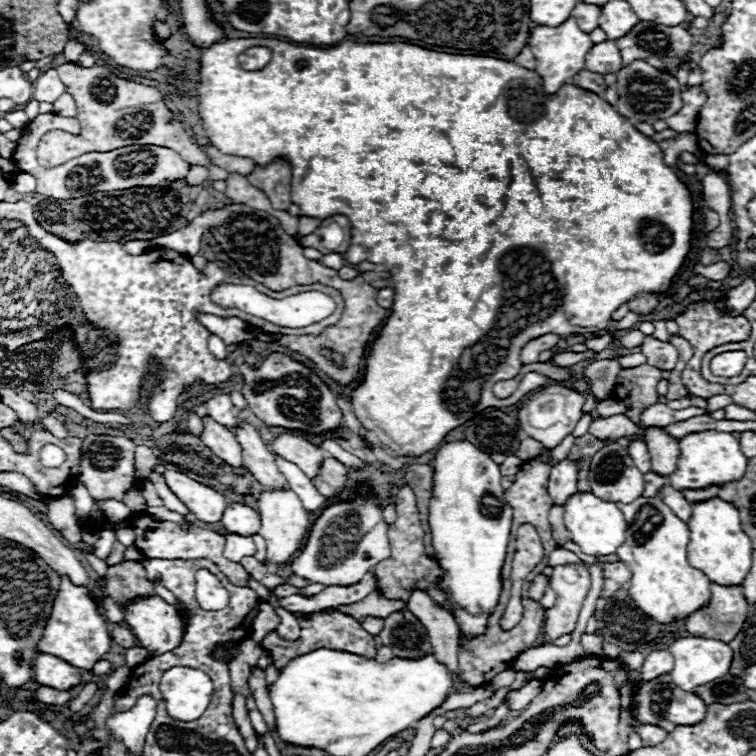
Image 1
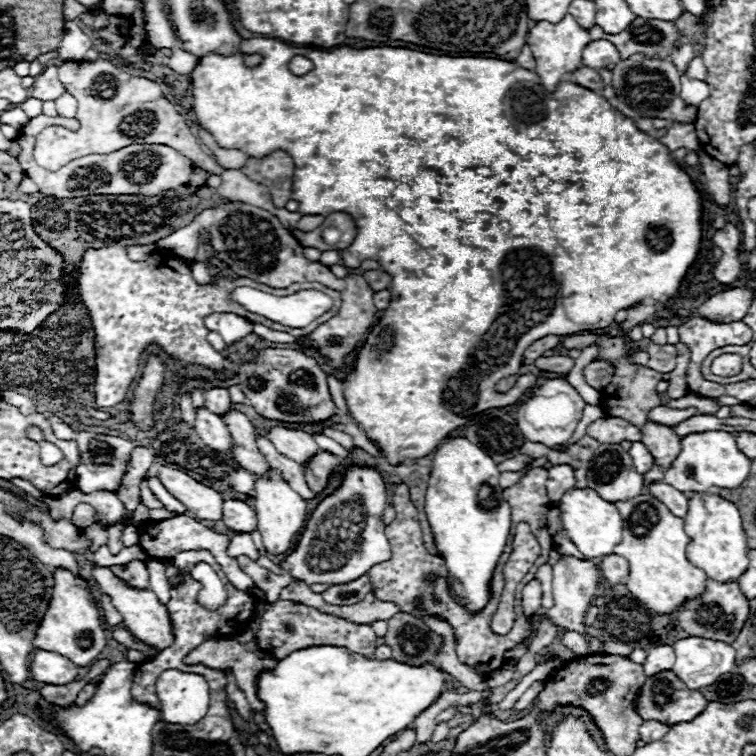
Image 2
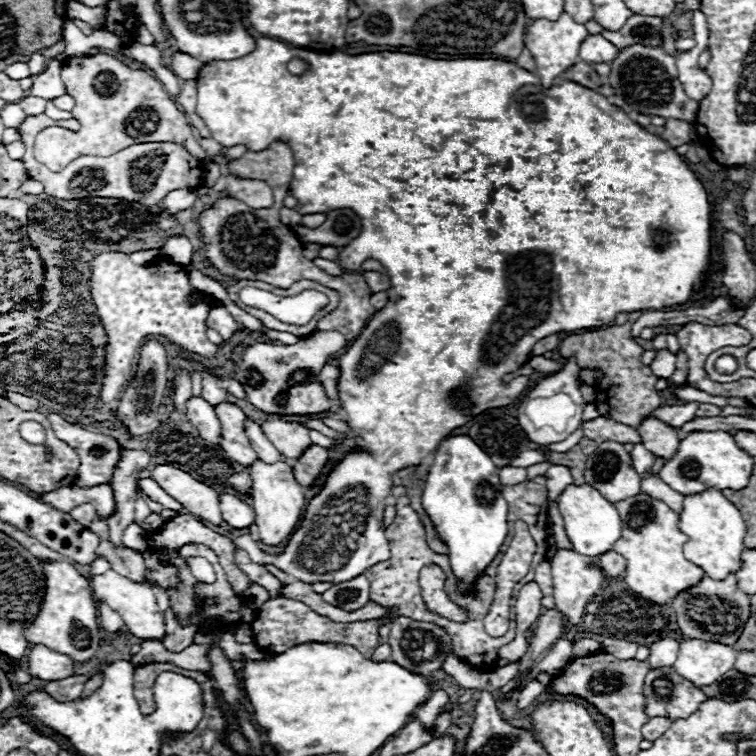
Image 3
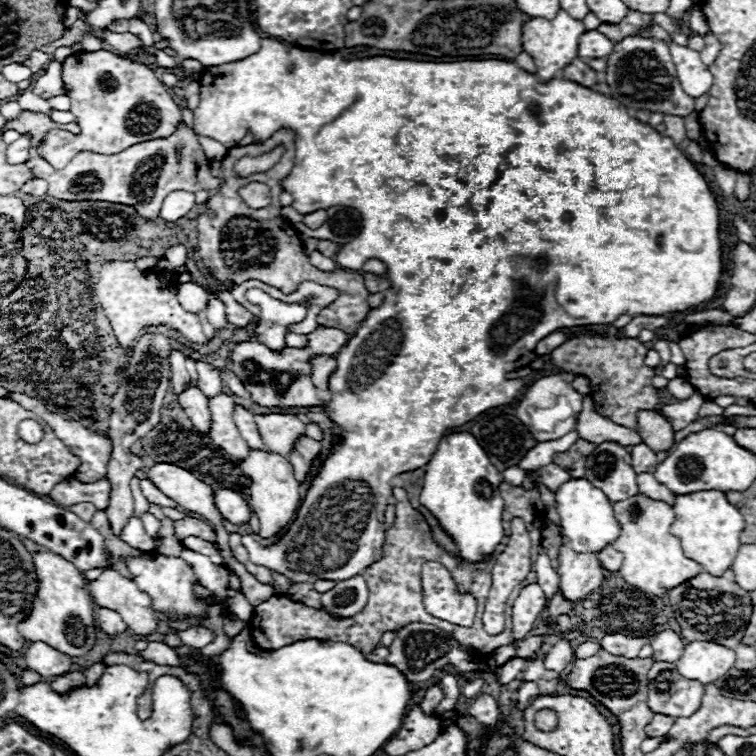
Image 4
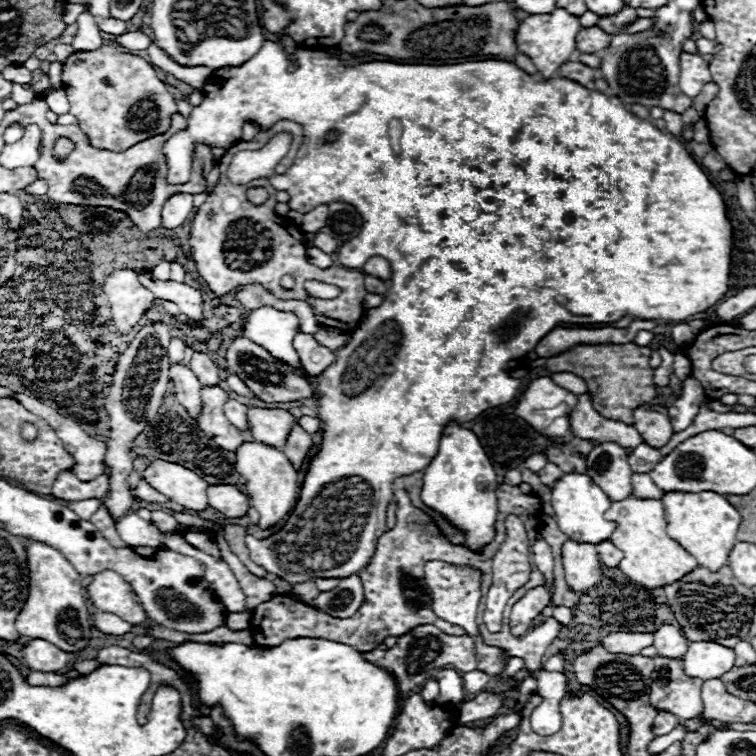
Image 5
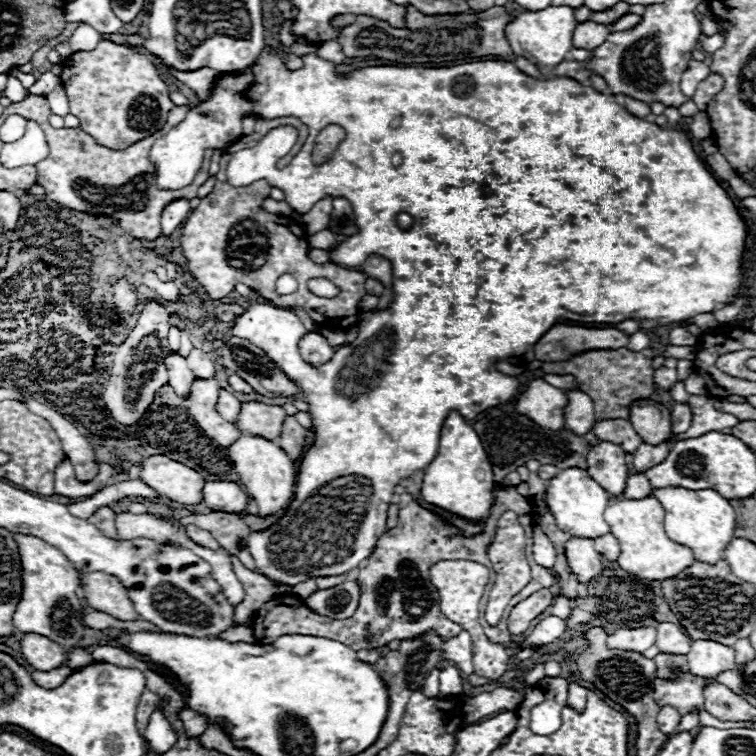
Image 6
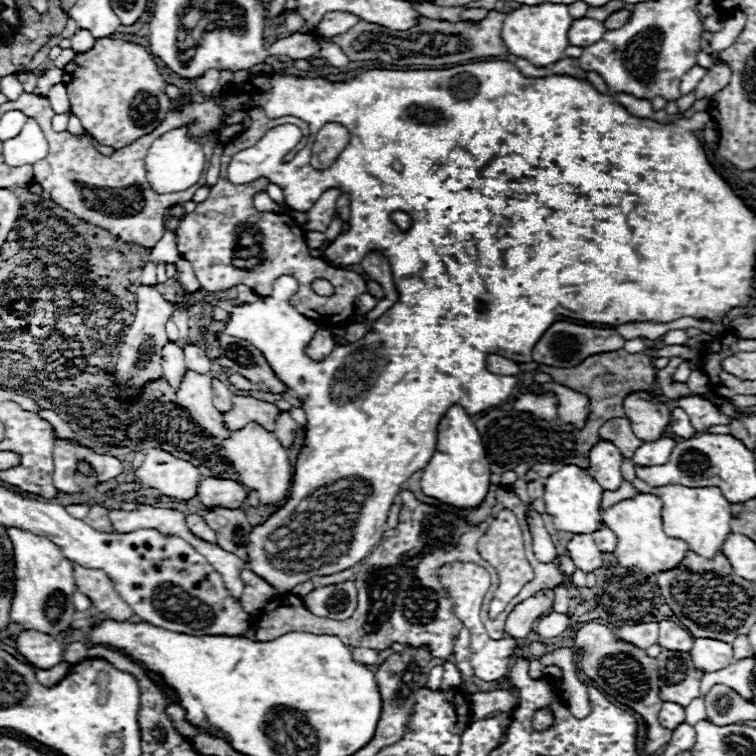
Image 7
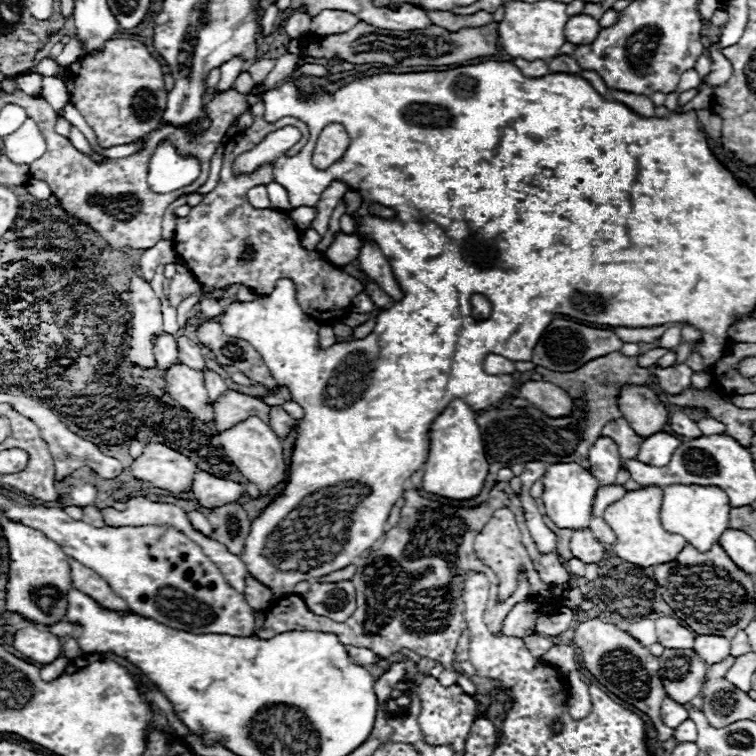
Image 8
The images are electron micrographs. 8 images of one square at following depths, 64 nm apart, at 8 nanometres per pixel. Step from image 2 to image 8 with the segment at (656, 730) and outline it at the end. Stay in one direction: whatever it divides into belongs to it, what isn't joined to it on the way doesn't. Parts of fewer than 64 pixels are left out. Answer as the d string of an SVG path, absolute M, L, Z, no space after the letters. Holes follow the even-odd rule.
M664 698L664 704L662 704L662 710L660 710L660 720L670 726L670 728L676 728L680 726L684 720L688 720L688 712L682 704L676 704L674 700L668 700Z

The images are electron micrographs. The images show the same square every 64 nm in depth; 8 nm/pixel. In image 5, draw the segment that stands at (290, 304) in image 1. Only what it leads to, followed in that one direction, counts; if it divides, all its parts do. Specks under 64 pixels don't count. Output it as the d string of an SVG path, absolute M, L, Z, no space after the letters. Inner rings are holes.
M262 306L250 314L244 336L272 352L272 356L296 366L300 364L300 358L292 348L296 326L298 316L294 312L282 312L272 306Z

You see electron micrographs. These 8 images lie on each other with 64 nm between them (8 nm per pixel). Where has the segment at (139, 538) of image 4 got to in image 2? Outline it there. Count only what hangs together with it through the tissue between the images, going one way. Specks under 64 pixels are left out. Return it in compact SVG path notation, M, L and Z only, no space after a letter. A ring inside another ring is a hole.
M126 526L126 528L122 530L120 540L122 540L124 546L134 546L134 544L138 544L138 528L136 528L136 526Z

